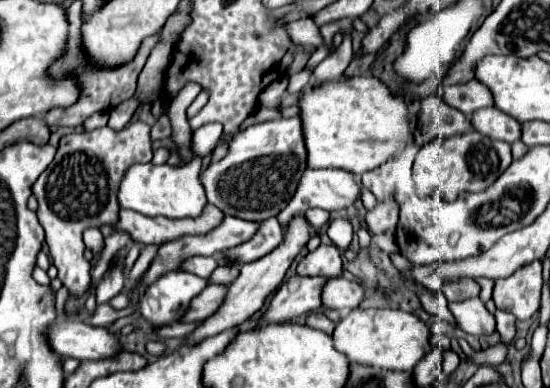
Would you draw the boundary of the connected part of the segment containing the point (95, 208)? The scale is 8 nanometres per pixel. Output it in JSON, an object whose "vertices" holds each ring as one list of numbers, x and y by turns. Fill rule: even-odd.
{"vertices":[[137,121,121,131,99,127,93,131,63,135,55,159,33,185,33,195,39,201,37,217,45,229,51,263,57,269,63,269,57,277,69,291,69,297,83,297,91,283,91,263,83,255,83,229,113,225,119,221,121,207,117,203,117,191,123,173,135,163,151,161,149,129,149,125]]}

